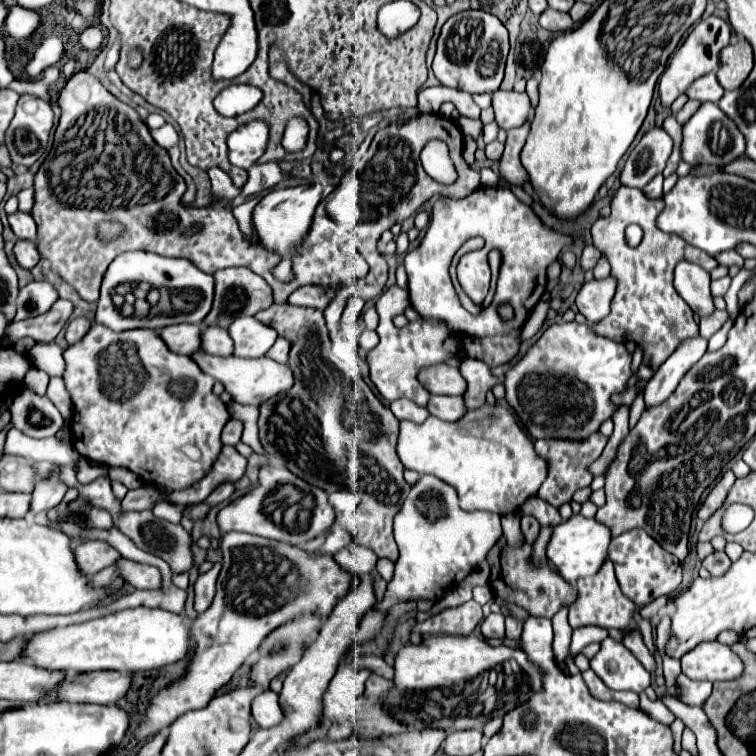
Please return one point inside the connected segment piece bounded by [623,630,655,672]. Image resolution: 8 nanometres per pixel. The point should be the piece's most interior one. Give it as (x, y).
(633, 641)

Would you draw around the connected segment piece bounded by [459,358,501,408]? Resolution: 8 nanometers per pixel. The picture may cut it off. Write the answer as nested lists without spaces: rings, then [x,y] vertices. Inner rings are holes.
[[[465,358],[459,366],[459,372],[467,382],[467,390],[463,394],[465,408],[479,408],[485,402],[487,390],[491,390],[497,382],[501,382],[499,378],[491,376],[489,366],[481,360],[467,360]]]

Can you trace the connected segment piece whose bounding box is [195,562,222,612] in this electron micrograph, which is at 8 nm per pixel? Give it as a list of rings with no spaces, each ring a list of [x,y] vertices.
[[[217,562],[211,570],[199,574],[195,582],[195,610],[203,612],[209,608],[213,596],[215,596],[215,580],[217,580],[222,563]]]

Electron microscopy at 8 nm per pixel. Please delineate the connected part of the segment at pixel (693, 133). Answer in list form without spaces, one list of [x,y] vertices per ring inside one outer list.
[[[703,102],[699,110],[691,116],[691,120],[683,126],[683,144],[681,156],[687,164],[729,164],[745,154],[745,136],[735,126],[731,118],[727,118],[721,108],[713,102]]]

